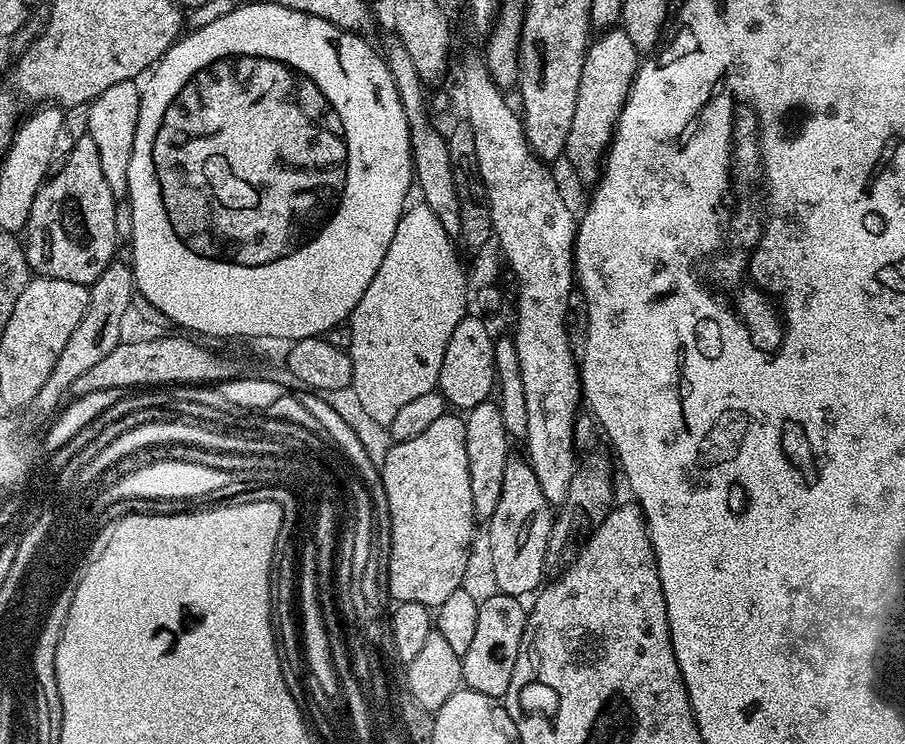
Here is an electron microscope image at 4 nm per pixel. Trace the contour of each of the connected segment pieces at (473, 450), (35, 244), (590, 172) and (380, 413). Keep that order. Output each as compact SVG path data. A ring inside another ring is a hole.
M491 399L467 409L463 421L466 426L466 462L470 466L472 514L477 521L487 522L492 519L494 509L498 507L498 497L502 494L502 473L510 459L510 437L502 422L502 412Z
M78 138L61 164L64 165L45 180L34 198L34 206L30 206L28 227L22 240L24 253L29 269L36 276L90 286L117 255L113 185L102 174L94 138Z
M613 26L601 31L600 36L589 43L584 51L582 78L578 78L578 102L574 102L574 118L570 118L570 134L566 134L566 146L562 156L584 180L595 181L602 172L602 161L612 143L616 119L632 79L636 76L638 53L622 28ZM637 59L637 60L636 60Z
M422 202L414 204L405 207L404 212L400 215L400 221L394 230L394 238L390 238L390 246L386 250L386 258L382 258L382 266L378 266L378 274L374 274L370 286L366 286L366 294L362 294L358 306L354 306L350 317L353 332L353 344L347 351L352 358L352 386L350 392L351 395L356 395L361 410L380 426L386 426L390 422L394 422L398 410L402 410L402 406L408 405L413 398L419 398L422 394L437 391L440 371L442 370L442 354L446 354L446 342L450 342L450 334L454 334L454 326L458 326L458 322L462 322L467 310L466 290L469 277L466 275L466 270L464 272L463 266L460 265L460 256L456 253L455 246L452 245L455 244L453 237L446 234L442 222L438 222L438 217L432 213L430 206L426 206Z

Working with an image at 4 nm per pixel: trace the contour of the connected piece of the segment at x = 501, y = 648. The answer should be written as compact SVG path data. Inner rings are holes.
M493 591L492 596L479 601L478 626L474 629L474 638L470 641L470 650L462 657L463 687L474 690L478 694L503 698L506 690L510 690L510 678L514 675L514 661L518 659L518 646L522 642L524 633L524 621L526 619L526 608L517 597L507 596L505 592Z

